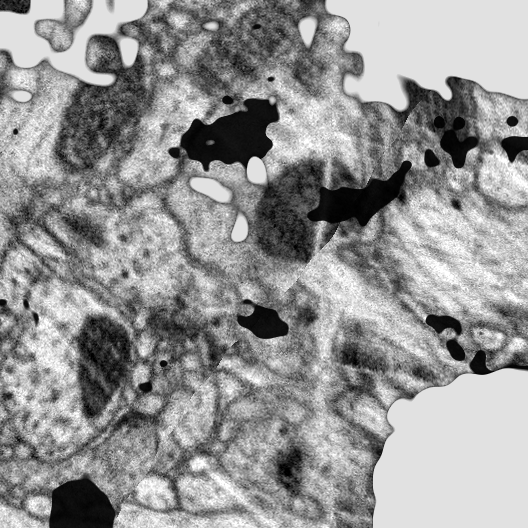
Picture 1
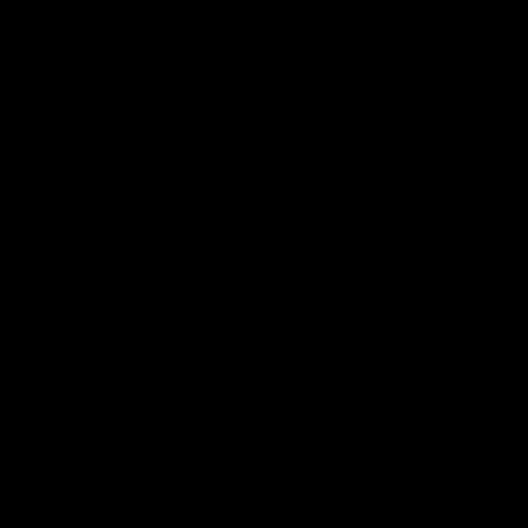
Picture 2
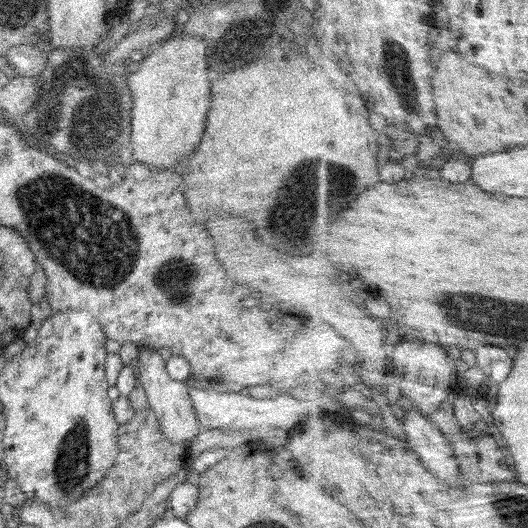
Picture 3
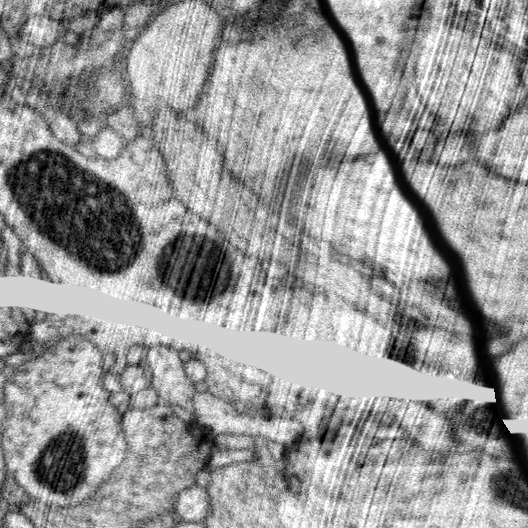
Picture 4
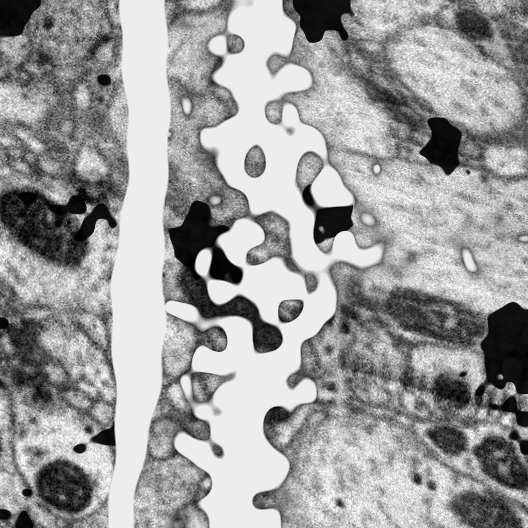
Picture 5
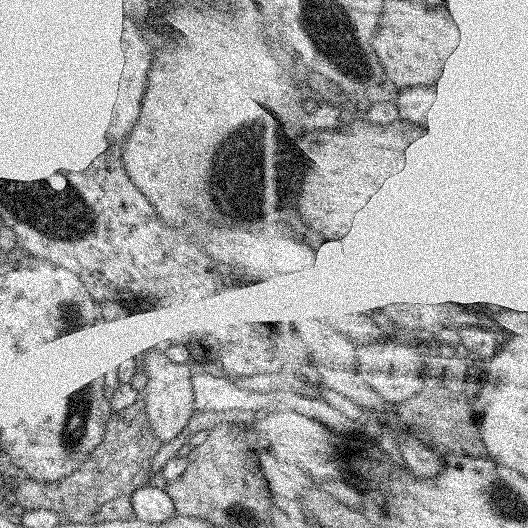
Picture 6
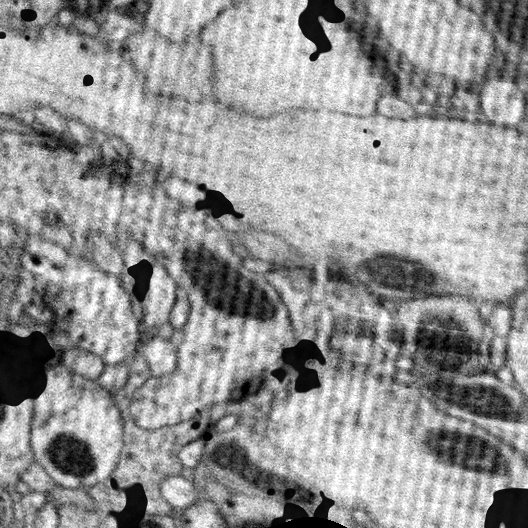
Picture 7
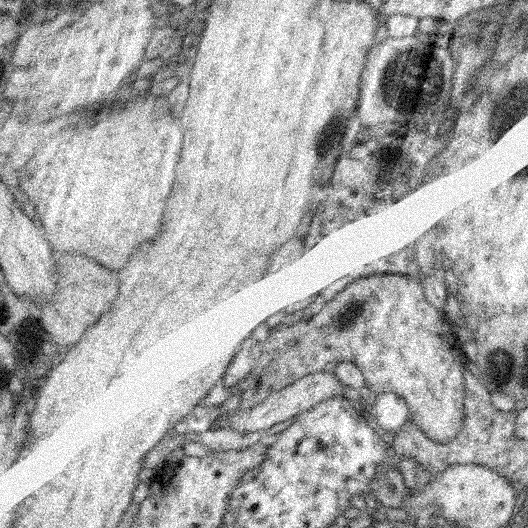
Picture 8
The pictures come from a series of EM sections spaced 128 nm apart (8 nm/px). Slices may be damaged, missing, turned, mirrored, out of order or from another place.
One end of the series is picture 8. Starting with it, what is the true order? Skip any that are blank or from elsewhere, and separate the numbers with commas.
8, 7, 5, 4, 3, 6, 1

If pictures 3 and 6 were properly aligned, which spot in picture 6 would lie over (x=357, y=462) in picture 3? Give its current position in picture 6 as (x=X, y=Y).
(x=330, y=448)

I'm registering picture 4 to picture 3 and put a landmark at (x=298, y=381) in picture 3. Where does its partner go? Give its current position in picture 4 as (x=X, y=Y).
(x=303, y=403)

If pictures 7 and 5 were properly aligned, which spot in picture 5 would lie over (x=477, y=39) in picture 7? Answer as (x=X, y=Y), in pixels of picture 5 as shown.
(x=494, y=86)

